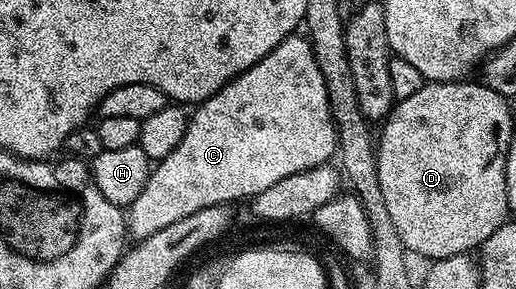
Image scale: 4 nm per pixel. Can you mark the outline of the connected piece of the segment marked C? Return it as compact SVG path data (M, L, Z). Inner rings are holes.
M296 33L194 108L181 145L169 157L154 164L145 189L141 189L141 197L126 212L127 230L140 241L157 233L157 229L165 229L165 225L173 225L173 221L181 221L181 217L189 217L189 213L197 213L197 209L216 207L218 203L231 205L236 202L234 199L250 200L269 189L269 185L277 185L281 177L293 177L293 173L324 166L336 151L336 127L326 82L314 60L311 40Z

